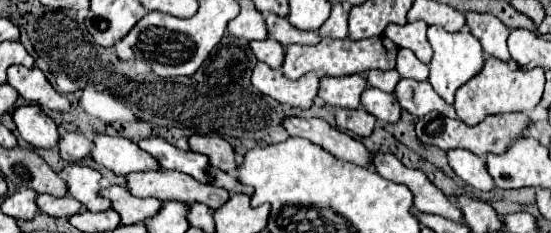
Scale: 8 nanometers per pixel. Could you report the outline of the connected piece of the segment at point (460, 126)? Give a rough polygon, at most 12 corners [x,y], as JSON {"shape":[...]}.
{"shape":[[439,113],[415,125],[425,145],[503,153],[523,135],[523,113],[487,115],[465,125]]}

